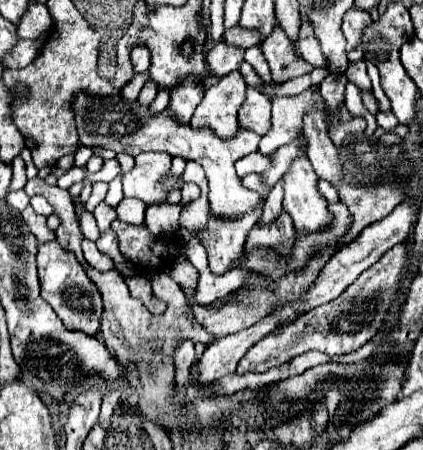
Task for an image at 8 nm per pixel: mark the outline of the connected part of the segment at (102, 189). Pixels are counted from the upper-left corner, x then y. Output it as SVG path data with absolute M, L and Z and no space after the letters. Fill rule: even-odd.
M96 182L96 184L92 186L92 194L90 194L88 202L86 202L86 208L92 212L92 210L96 208L96 204L104 200L106 192L108 192L108 184L106 184L106 182Z

